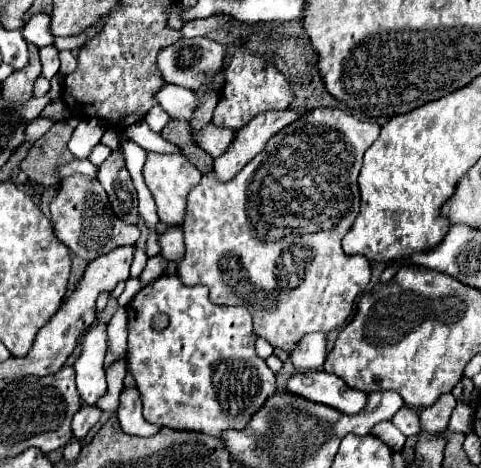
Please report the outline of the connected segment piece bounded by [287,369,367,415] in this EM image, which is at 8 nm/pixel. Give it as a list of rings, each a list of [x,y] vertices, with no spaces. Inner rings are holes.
[[[323,369],[295,373],[287,383],[287,391],[315,403],[325,403],[347,415],[363,411],[367,403],[367,395],[363,391],[351,389],[345,381],[341,381],[341,377],[331,375]]]

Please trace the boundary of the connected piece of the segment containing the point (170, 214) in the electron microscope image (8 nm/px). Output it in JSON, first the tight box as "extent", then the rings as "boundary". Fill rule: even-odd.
{"extent":[143,153,201,225],"boundary":[[[147,153],[147,163],[143,167],[143,179],[145,185],[149,187],[155,205],[157,205],[157,215],[161,223],[165,225],[181,225],[185,217],[185,199],[189,191],[201,181],[201,173],[195,169],[195,165],[189,163],[187,157],[179,155],[163,155],[163,153]]]}

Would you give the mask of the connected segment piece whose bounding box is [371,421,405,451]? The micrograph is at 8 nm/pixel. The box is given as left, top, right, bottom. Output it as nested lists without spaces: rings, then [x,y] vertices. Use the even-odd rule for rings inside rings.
[[[381,421],[377,423],[377,427],[373,427],[373,433],[377,439],[381,439],[383,443],[387,443],[393,451],[401,451],[403,449],[403,443],[405,443],[405,437],[393,427],[391,421]]]

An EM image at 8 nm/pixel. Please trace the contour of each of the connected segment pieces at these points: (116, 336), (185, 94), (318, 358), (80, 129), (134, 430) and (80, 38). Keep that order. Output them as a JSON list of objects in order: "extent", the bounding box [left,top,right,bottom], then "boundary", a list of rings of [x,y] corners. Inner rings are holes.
[{"extent":[105,307,127,365],"boundary":[[[119,307],[109,321],[109,349],[105,355],[105,365],[115,361],[119,355],[125,355],[127,349],[127,313],[125,307]]]},{"extent":[155,83,195,119],"boundary":[[[165,83],[161,87],[161,91],[157,91],[155,95],[157,105],[163,107],[163,111],[173,117],[173,119],[191,119],[191,111],[195,109],[195,95],[193,91],[185,89],[185,87],[177,87],[171,83]]]},{"extent":[289,333,327,371],"boundary":[[[309,333],[305,335],[297,347],[289,353],[289,359],[297,371],[309,371],[317,369],[325,363],[327,351],[325,351],[325,335],[323,333]]]},{"extent":[69,119,103,159],"boundary":[[[89,119],[89,121],[81,121],[77,125],[77,129],[73,131],[71,139],[69,139],[69,151],[73,153],[75,159],[87,159],[91,149],[101,141],[103,135],[103,125],[99,119]]]},{"extent":[117,387,161,437],"boundary":[[[135,387],[121,391],[117,419],[119,419],[121,429],[127,435],[153,437],[157,431],[161,431],[161,427],[145,421],[145,417],[141,415],[141,395],[139,395],[139,391]]]},{"extent":[55,15,105,51],"boundary":[[[101,15],[101,19],[99,21],[95,21],[87,31],[83,31],[81,35],[77,35],[77,37],[65,37],[65,39],[61,39],[61,37],[55,37],[55,47],[59,49],[59,51],[63,51],[63,49],[79,49],[79,47],[83,47],[85,45],[85,41],[89,41],[97,31],[101,31],[101,27],[105,27],[105,15]]]}]

